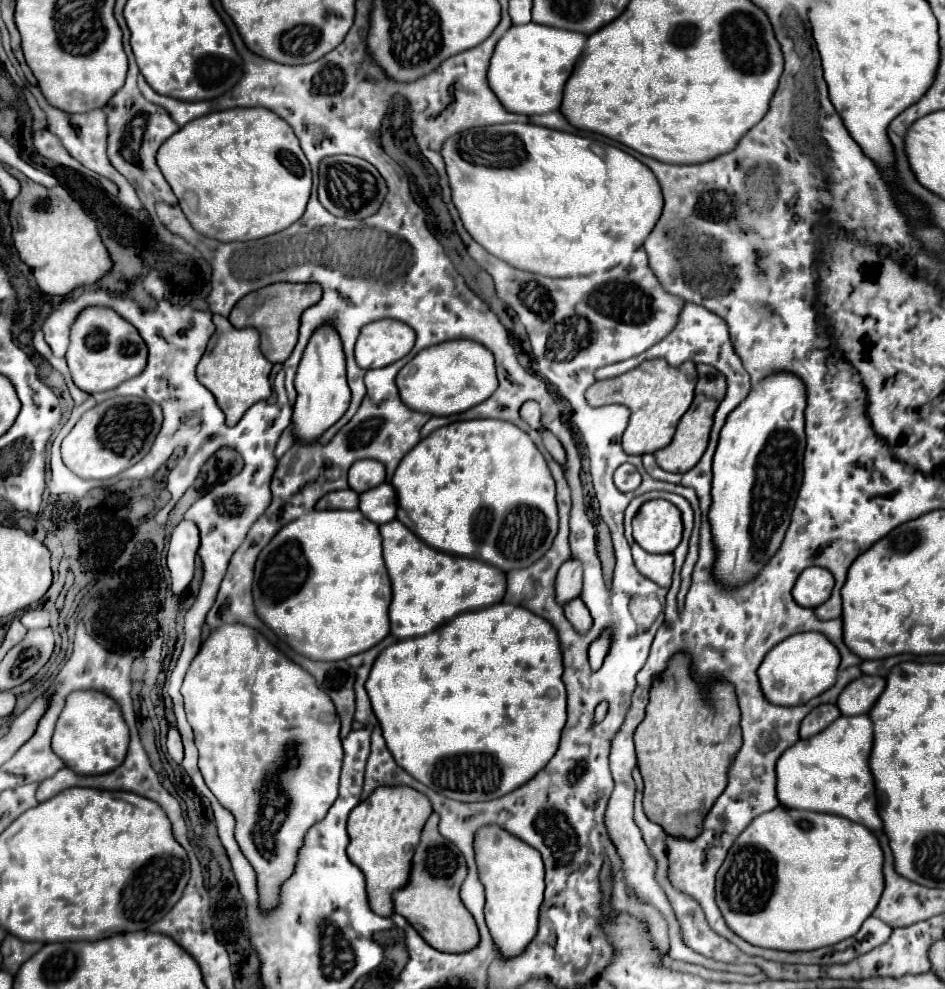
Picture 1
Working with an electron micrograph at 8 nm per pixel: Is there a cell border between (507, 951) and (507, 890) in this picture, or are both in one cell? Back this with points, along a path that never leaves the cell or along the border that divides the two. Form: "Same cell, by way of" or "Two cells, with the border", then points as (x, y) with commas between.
Same cell, by way of (510, 940)

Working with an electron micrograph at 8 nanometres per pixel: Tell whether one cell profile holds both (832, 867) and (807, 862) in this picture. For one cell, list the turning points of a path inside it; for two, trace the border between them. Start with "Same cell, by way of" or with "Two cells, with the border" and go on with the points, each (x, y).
Same cell, by way of (820, 865)

